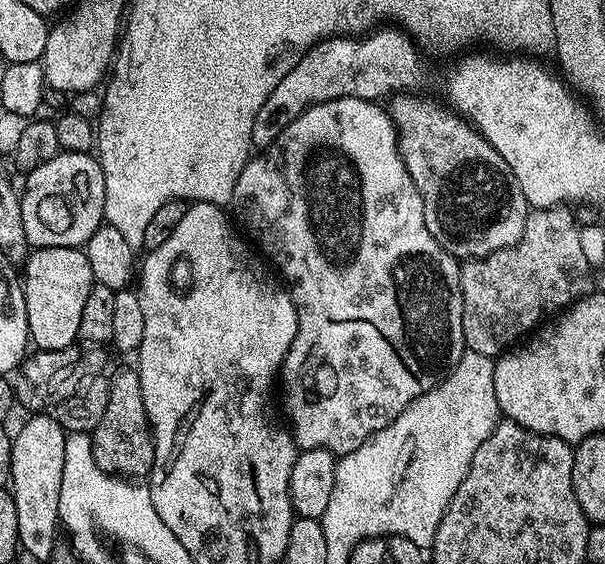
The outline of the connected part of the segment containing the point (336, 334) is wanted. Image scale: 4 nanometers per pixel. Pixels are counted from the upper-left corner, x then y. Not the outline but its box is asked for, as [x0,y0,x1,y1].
[231,98,466,456]

